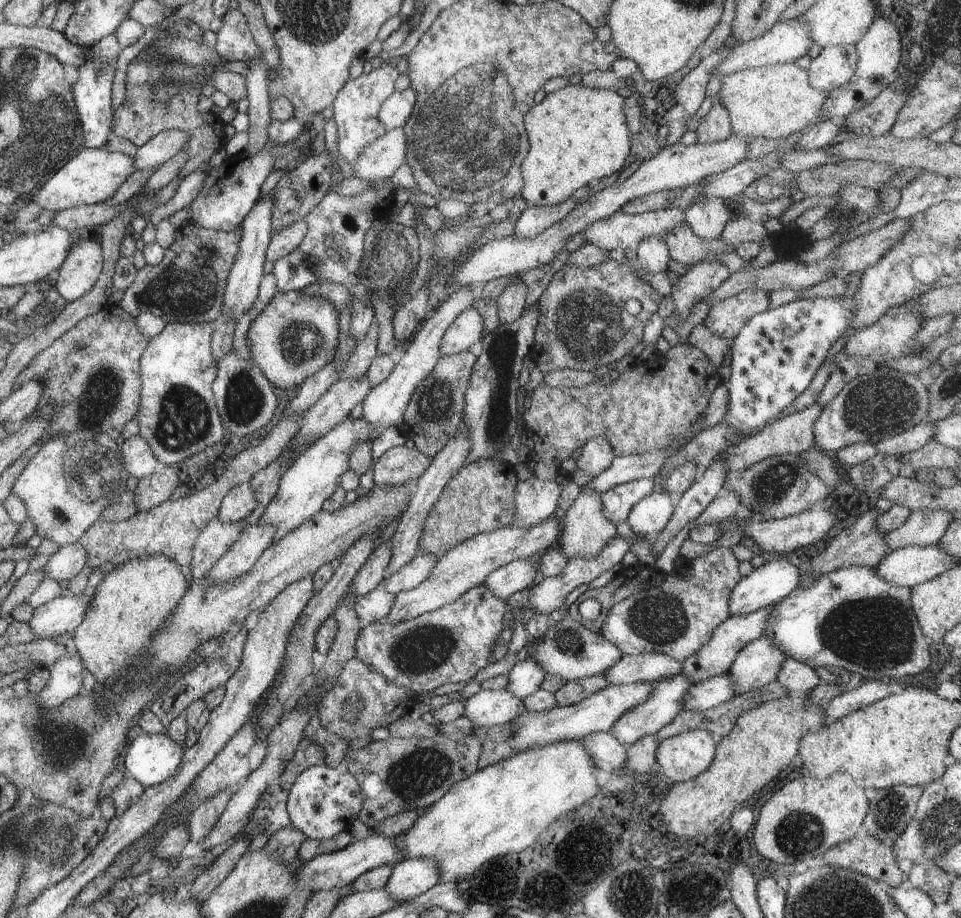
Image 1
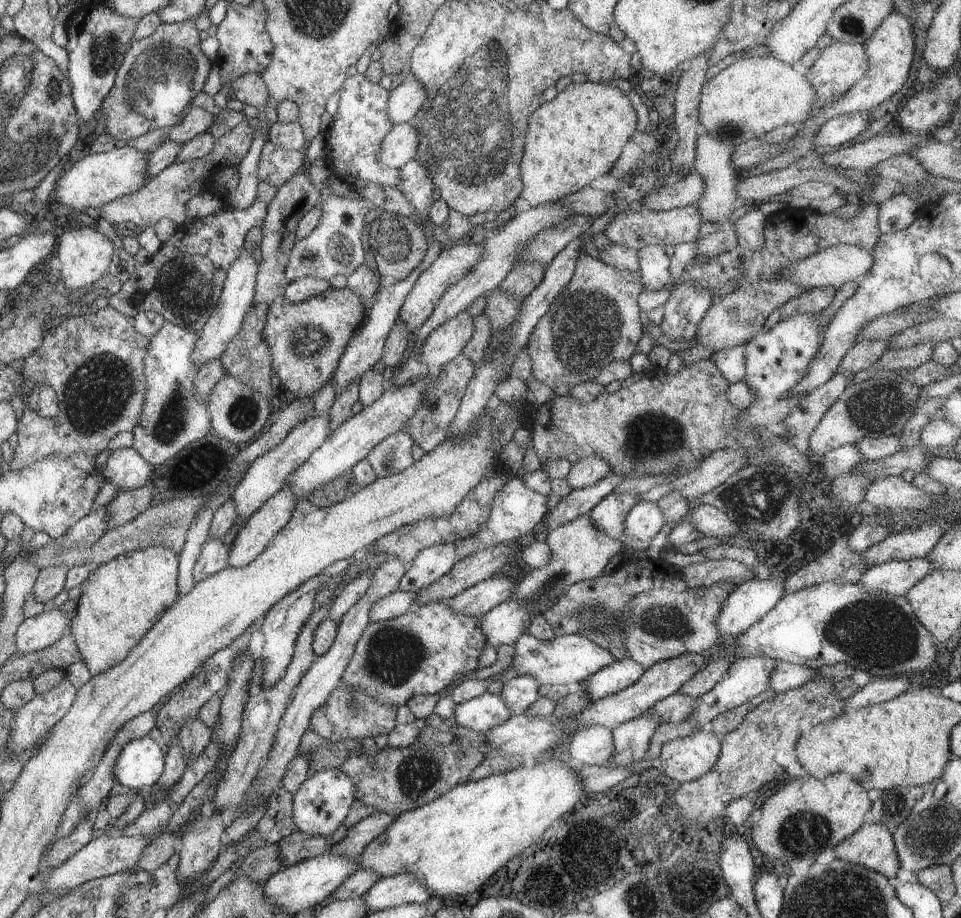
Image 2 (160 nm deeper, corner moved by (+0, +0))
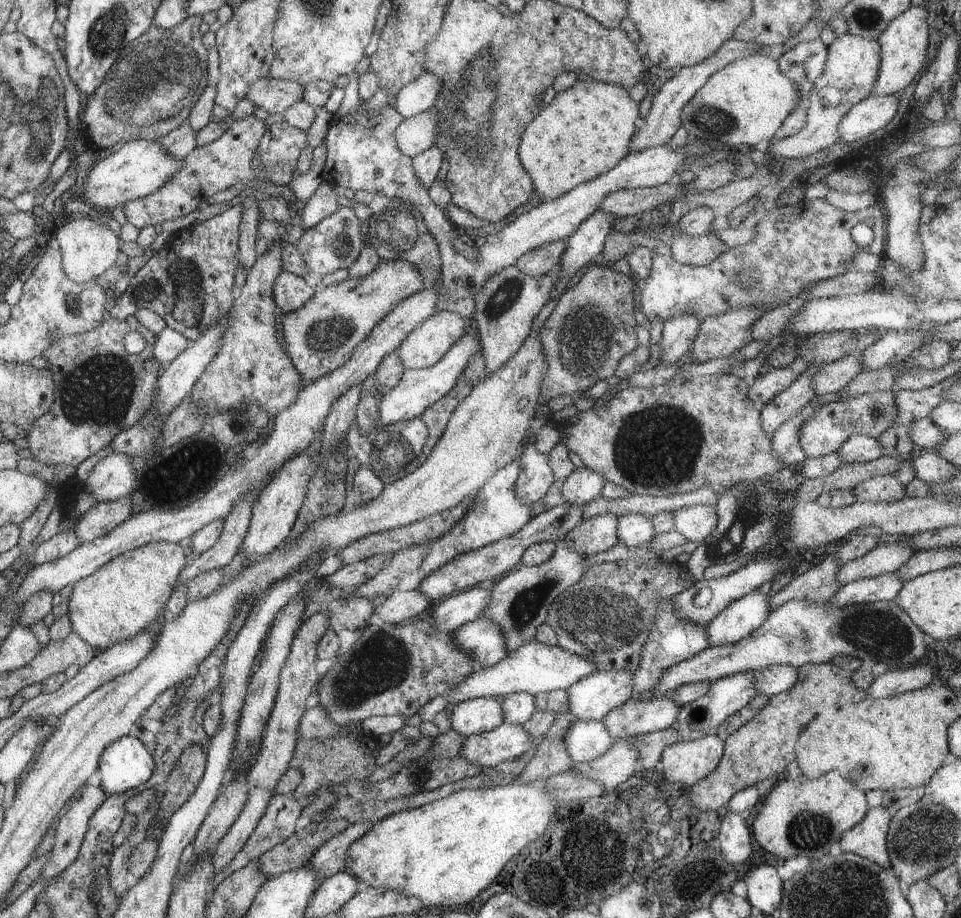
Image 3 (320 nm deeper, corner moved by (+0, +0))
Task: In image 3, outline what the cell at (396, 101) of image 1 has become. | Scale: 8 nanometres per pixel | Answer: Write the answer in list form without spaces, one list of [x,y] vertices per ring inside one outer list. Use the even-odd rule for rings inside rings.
[[[424,70],[422,76],[398,91],[394,108],[404,118],[416,116],[435,106],[442,87],[443,82],[440,77]]]

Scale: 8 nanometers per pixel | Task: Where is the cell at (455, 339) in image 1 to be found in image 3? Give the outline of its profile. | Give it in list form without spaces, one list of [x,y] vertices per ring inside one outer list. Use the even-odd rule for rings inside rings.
[[[437,310],[403,339],[397,355],[406,369],[431,367],[468,330],[469,323],[458,313]]]

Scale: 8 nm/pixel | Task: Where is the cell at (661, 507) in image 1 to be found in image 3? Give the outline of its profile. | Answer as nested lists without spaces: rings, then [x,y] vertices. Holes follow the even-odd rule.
[[[624,515],[618,518],[617,537],[619,542],[635,549],[651,542],[655,530],[650,517],[646,515]]]

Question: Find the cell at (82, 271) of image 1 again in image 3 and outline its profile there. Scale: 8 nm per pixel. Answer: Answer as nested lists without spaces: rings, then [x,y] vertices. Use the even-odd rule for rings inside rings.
[[[86,214],[69,217],[68,224],[56,229],[54,244],[62,252],[66,274],[78,283],[100,278],[100,275],[118,260],[122,246],[120,238],[109,226],[104,228],[100,224],[94,224],[94,220],[86,218]]]

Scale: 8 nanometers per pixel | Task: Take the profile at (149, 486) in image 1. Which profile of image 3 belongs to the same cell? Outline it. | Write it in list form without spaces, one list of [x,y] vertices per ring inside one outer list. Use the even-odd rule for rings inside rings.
[[[131,496],[110,502],[95,504],[74,524],[74,532],[82,545],[112,532],[118,525],[129,519],[132,512]]]

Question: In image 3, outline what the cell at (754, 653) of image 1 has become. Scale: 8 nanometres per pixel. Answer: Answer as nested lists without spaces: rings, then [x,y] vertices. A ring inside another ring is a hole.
[[[754,672],[736,673],[713,682],[704,696],[685,704],[678,711],[672,728],[677,732],[678,741],[693,741],[709,730],[716,730],[726,718],[744,708],[758,693],[755,689]]]

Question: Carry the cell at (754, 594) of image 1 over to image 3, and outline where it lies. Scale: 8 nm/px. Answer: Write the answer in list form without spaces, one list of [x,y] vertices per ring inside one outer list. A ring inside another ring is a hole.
[[[752,591],[730,603],[705,627],[709,646],[731,645],[750,636],[770,616],[769,598]]]

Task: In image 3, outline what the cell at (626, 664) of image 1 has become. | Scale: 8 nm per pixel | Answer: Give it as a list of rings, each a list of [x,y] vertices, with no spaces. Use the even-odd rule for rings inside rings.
[[[595,671],[567,688],[569,711],[576,720],[601,721],[611,710],[631,698],[633,684],[633,673],[630,671]]]

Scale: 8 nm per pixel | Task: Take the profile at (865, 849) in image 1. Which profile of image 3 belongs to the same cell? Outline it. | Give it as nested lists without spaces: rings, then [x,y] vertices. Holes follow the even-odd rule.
[[[872,807],[858,824],[840,837],[842,852],[872,860],[880,868],[890,868],[887,847],[890,820],[892,818],[890,818],[887,808]]]

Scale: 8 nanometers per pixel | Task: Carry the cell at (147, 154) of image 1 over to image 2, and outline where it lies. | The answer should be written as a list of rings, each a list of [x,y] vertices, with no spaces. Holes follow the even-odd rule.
[[[190,106],[182,122],[179,125],[174,125],[163,142],[170,139],[184,145],[185,142],[192,140],[196,135],[210,130],[213,125],[213,118],[214,116],[204,108],[192,108]]]

